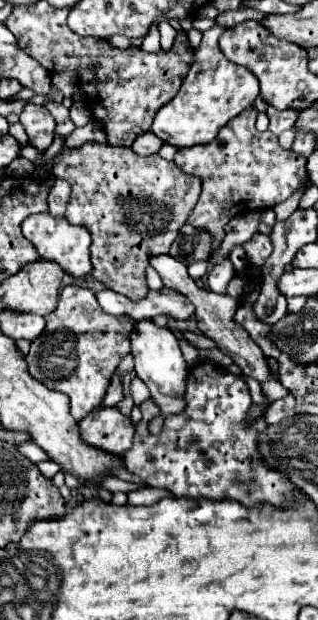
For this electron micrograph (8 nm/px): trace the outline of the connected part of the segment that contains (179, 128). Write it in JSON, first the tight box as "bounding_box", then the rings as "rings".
{"bounding_box":[152,25,260,149],"rings":[[[220,25],[204,31],[202,43],[194,51],[194,61],[178,95],[154,117],[152,133],[164,139],[164,143],[170,143],[178,149],[210,143],[230,119],[252,107],[254,99],[260,93],[260,83],[256,83],[256,77],[252,73],[244,71],[244,67],[236,67],[236,63],[228,63],[228,59],[220,55],[220,31],[224,31]]]}

